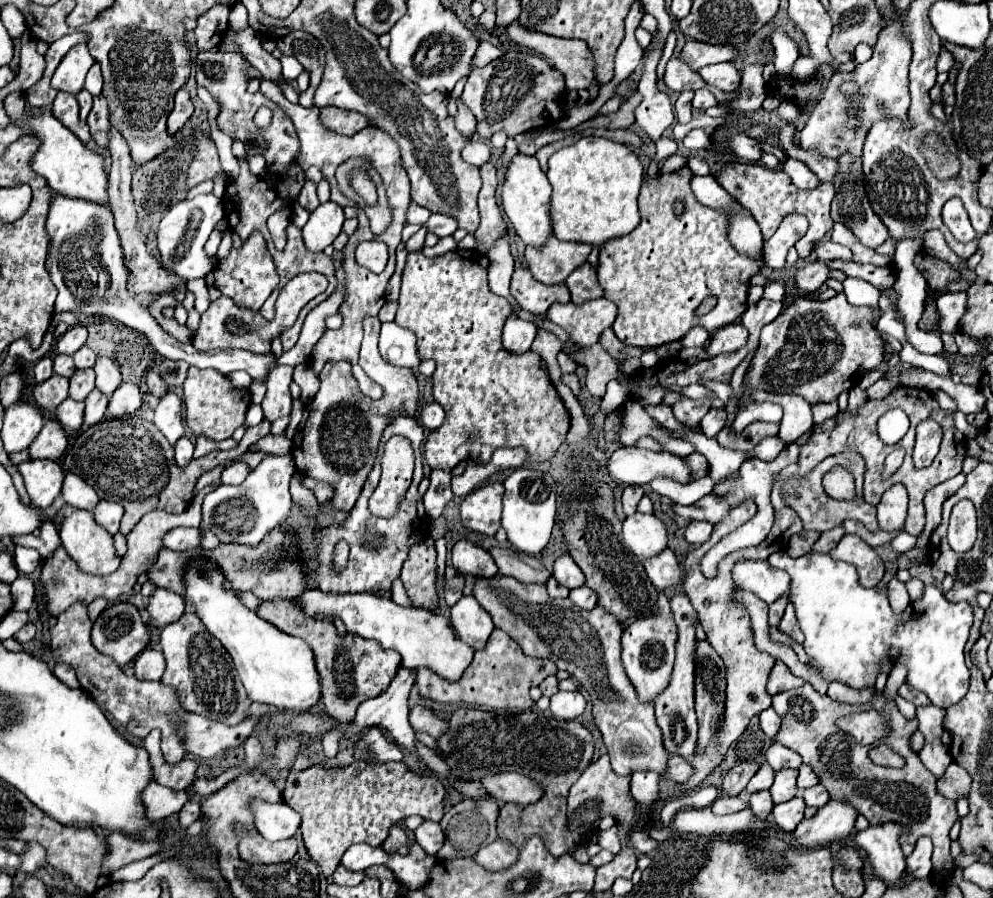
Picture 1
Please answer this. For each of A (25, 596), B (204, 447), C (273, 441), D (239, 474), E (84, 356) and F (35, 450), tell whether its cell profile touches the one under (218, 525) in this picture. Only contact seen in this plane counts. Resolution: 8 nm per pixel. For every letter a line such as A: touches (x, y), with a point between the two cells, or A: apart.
A: apart
B: apart
C: touches (279, 455)
D: touches (238, 483)
E: apart
F: apart

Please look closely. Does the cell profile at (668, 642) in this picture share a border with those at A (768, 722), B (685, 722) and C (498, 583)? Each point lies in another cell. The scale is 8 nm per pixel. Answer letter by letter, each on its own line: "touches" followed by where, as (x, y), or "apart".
A: apart
B: touches (674, 648)
C: touches (626, 673)

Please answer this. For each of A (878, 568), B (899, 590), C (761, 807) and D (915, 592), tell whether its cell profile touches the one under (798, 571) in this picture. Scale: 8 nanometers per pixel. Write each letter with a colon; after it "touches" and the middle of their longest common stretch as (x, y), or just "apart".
A: touches (855, 569)
B: touches (891, 606)
C: apart
D: touches (921, 597)

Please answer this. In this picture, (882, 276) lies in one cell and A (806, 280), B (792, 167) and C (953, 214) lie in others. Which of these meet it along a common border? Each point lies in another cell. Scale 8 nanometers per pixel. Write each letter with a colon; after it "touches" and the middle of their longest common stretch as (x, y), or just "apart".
A: touches (824, 264)
B: apart
C: apart

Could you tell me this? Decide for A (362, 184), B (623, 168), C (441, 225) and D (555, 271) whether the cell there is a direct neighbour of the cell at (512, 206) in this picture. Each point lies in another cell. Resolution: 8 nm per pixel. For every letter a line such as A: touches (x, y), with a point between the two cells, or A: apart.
A: apart
B: touches (549, 203)
C: apart
D: touches (540, 245)

